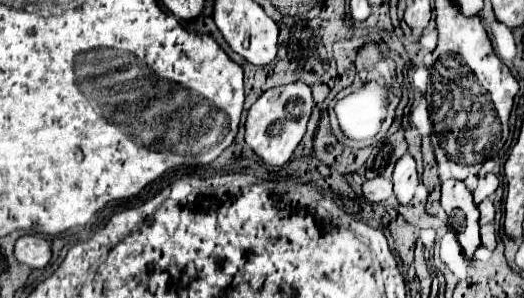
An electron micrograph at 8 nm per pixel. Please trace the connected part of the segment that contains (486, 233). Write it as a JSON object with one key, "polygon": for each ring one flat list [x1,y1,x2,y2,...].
{"polygon":[[489,223,489,225,483,225,481,227,481,239,483,239,483,245,493,251,497,247,497,233,495,233,495,227]]}

